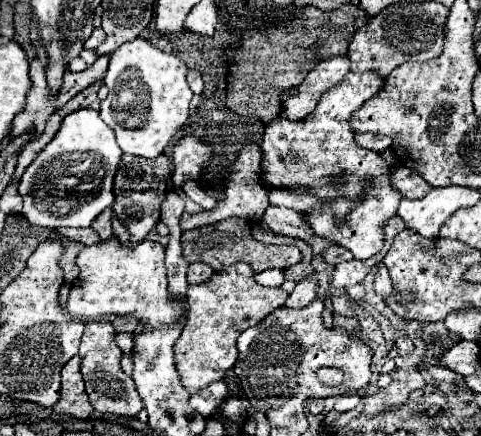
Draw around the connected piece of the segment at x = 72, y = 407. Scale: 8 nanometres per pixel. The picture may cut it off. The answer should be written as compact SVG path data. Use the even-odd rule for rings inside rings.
M79 356L71 358L61 370L61 398L53 406L55 412L69 414L79 420L89 420L93 414L93 406L87 400L87 392L83 386L83 378L79 372Z

